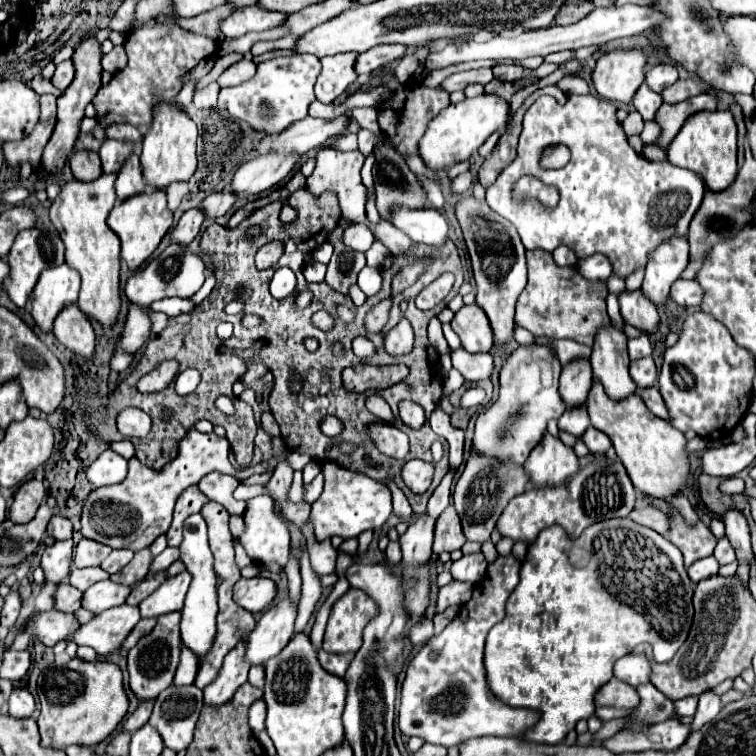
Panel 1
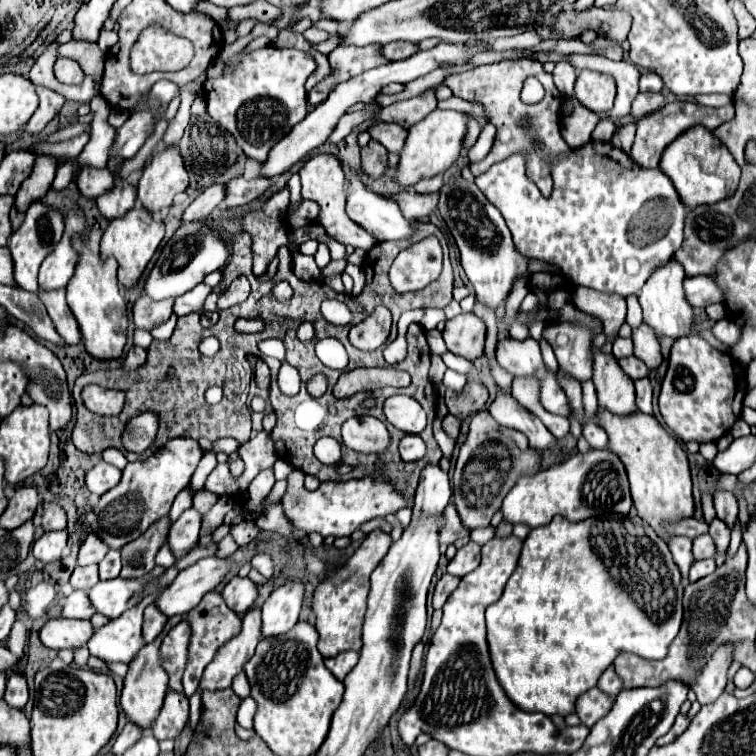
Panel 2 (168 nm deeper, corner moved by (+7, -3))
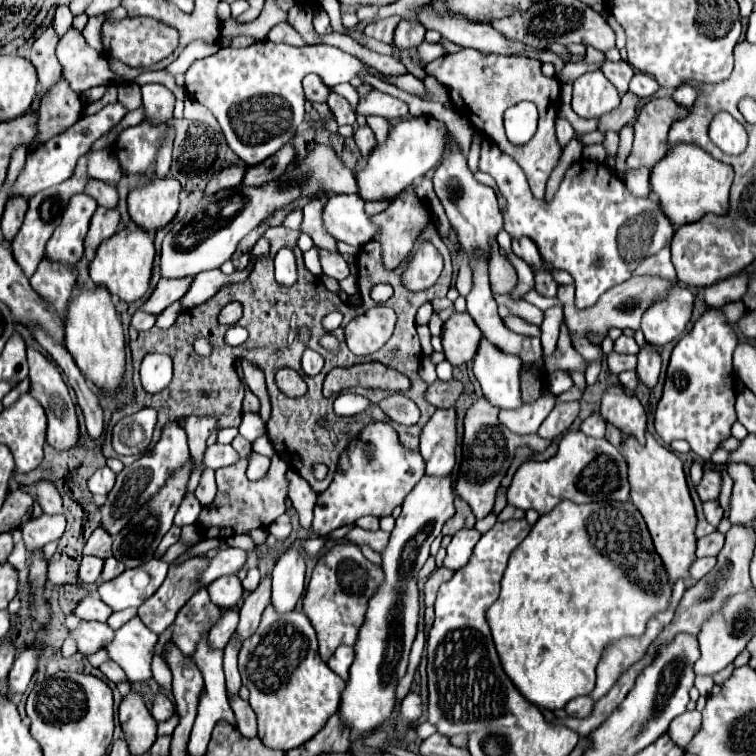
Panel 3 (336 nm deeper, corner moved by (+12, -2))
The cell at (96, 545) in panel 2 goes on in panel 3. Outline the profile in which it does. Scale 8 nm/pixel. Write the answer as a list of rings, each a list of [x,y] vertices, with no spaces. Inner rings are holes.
[[[98,527],[90,539],[84,545],[84,555],[94,555],[94,557],[110,557],[112,555],[112,537],[108,537],[108,533],[104,533],[102,527]]]

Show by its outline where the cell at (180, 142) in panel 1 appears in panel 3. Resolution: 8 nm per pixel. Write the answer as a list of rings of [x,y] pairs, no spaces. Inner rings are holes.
[[[174,177],[146,181],[128,195],[128,213],[132,221],[148,231],[168,225],[178,211],[180,183]]]

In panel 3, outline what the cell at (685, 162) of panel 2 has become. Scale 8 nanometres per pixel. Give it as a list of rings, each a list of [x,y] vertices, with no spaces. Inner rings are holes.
[[[674,143],[664,159],[656,163],[650,175],[652,191],[660,201],[666,217],[674,225],[686,225],[698,221],[704,213],[724,215],[728,211],[728,193],[734,179],[734,169],[716,161],[710,153],[692,143]]]

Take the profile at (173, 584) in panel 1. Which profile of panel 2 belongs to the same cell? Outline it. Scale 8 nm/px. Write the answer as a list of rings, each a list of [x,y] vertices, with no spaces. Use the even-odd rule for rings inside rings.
[[[203,558],[197,564],[179,572],[169,588],[155,600],[159,610],[167,616],[187,614],[193,610],[203,594],[215,590],[231,570],[231,558]]]

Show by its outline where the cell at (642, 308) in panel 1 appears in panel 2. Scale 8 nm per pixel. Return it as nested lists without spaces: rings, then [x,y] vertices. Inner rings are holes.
[[[641,324],[633,330],[633,344],[635,344],[635,356],[647,364],[649,370],[657,370],[663,362],[659,340],[647,324]]]

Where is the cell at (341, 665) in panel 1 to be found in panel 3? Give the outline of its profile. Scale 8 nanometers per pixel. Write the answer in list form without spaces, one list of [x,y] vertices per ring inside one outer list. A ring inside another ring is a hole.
[[[338,647],[336,653],[328,659],[328,667],[338,673],[342,679],[348,679],[348,669],[354,661],[354,649],[352,647]]]

